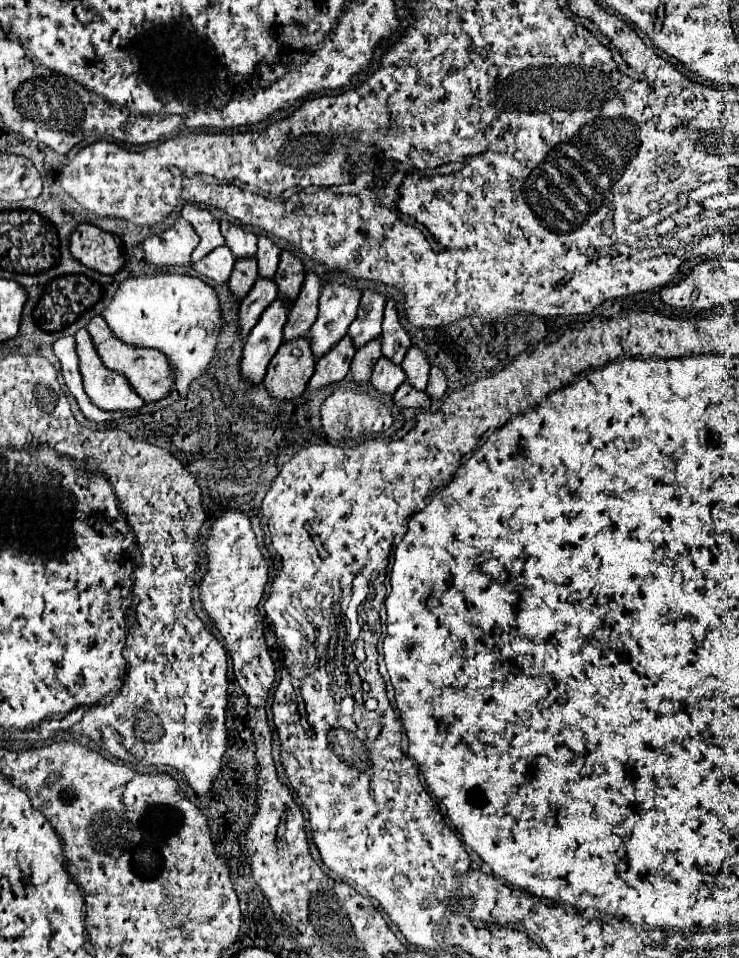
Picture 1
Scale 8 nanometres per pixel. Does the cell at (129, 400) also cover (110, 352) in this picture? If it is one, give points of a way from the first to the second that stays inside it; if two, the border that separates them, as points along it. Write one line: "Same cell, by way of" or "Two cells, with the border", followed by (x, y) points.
Two cells, with the border (86, 328), (94, 341), (94, 348), (104, 366), (125, 376), (134, 392), (141, 396), (145, 403)

